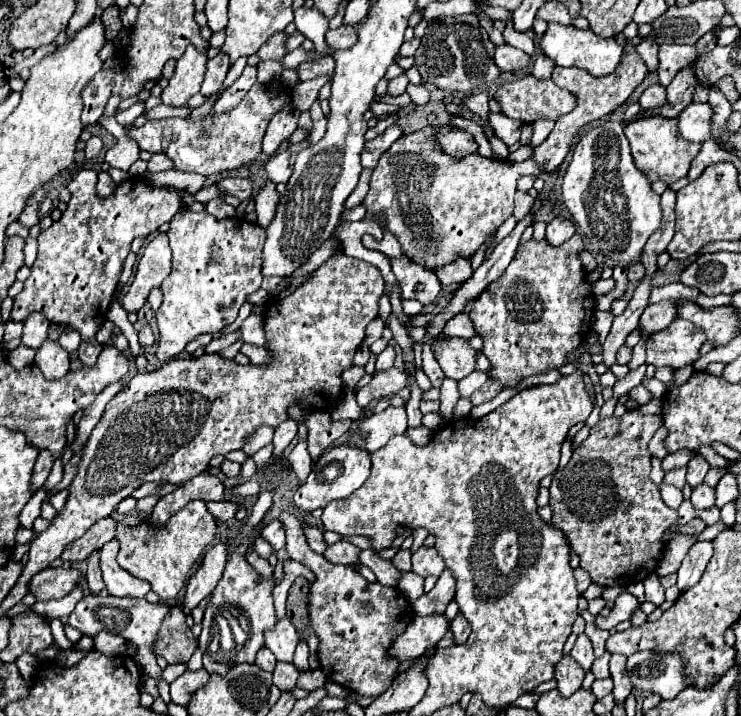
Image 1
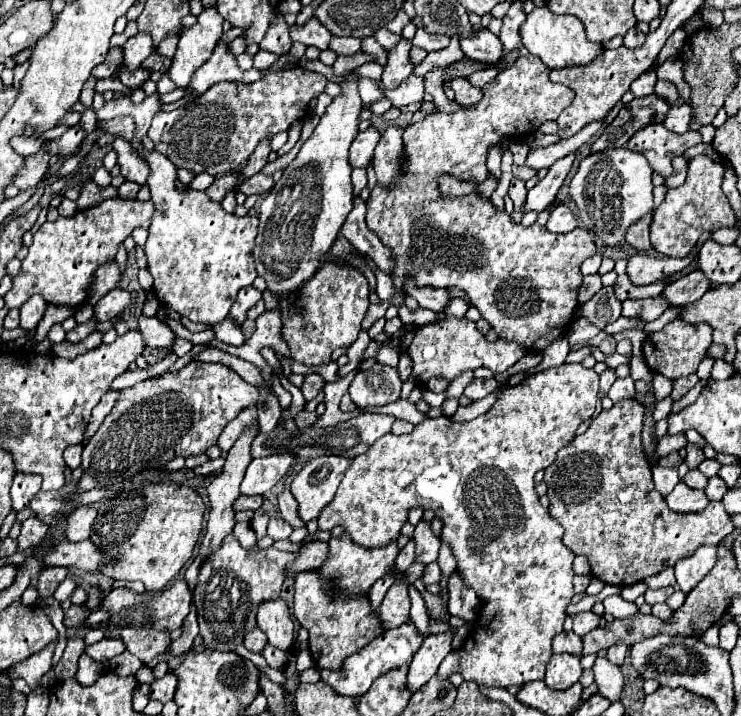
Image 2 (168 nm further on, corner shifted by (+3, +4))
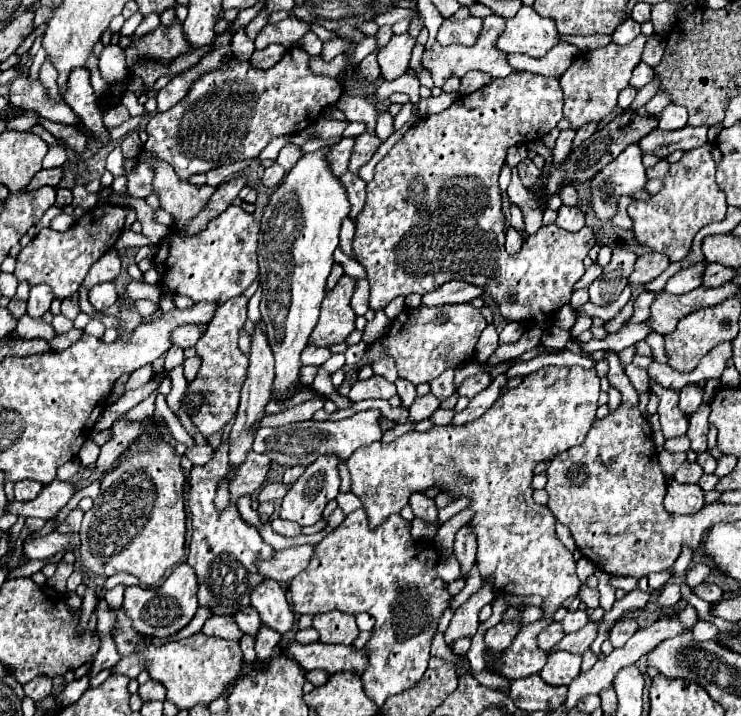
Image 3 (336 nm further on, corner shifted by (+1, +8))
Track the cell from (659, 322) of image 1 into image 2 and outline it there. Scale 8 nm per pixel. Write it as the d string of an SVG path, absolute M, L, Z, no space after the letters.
M693 270L683 274L679 280L669 284L661 296L669 302L669 306L687 306L697 302L707 290L709 290L709 280L701 276L701 270Z

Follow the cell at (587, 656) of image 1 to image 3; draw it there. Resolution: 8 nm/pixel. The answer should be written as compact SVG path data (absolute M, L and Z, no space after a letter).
M553 622L551 626L547 626L539 636L537 636L539 640L539 648L541 650L545 650L545 652L549 652L551 650L551 646L555 646L555 642L559 642L559 638L563 638L563 628L559 626L559 622Z

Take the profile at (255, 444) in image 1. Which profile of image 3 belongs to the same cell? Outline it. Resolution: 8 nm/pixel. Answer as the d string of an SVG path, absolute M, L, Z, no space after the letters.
M229 298L219 306L215 312L215 318L209 322L205 336L197 342L197 356L201 358L201 368L199 374L193 382L189 382L185 396L193 400L195 394L203 394L199 398L199 408L189 412L191 422L197 426L197 430L203 436L211 436L213 432L225 428L233 418L239 408L239 394L243 386L243 378L247 374L247 356L239 350L237 338L239 338L239 328L243 328L247 320L247 298Z

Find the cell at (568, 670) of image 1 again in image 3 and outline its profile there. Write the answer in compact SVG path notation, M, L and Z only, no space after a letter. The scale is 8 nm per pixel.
M555 652L549 654L547 664L539 672L539 676L551 686L569 686L579 676L579 668L581 656L575 656L571 652Z

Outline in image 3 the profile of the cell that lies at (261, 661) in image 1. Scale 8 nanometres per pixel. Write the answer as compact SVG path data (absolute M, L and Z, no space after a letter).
M253 606L237 612L237 614L235 614L235 622L237 622L237 626L241 628L241 632L245 632L245 634L249 634L249 636L255 636L255 630L259 630L259 626L261 626L259 614L257 614L257 610L255 610Z

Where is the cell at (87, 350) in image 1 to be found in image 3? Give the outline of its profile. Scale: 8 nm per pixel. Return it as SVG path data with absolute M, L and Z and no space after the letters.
M57 314L57 316L53 318L51 326L55 328L55 332L57 332L57 334L63 334L63 332L69 332L69 330L73 328L73 322L71 322L69 318L65 318L63 314Z

